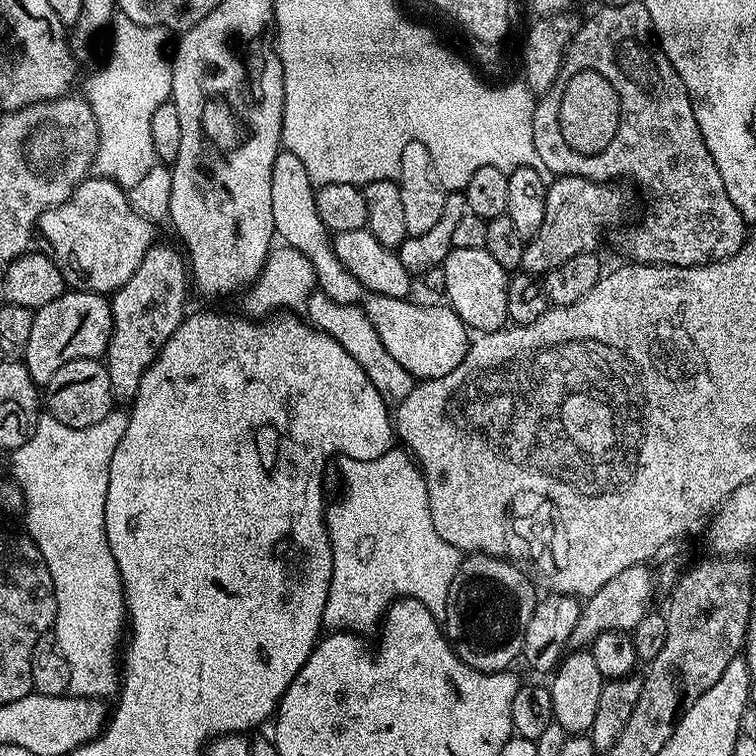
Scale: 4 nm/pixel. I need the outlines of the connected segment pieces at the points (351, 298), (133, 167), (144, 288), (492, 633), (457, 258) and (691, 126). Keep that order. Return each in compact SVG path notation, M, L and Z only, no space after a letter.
M281 149L271 167L270 210L273 211L276 236L287 246L298 249L313 265L317 287L331 301L338 305L355 305L365 295L364 287L354 278L344 263L334 254L331 233L317 216L315 185L294 153Z
M120 14L115 17L111 32L112 53L108 61L89 78L82 95L90 110L94 110L100 131L95 171L127 190L158 163L154 142L150 142L150 121L158 106L169 103L172 66L169 53L164 53L164 28L147 28L138 22L130 22L130 18Z
M163 242L153 244L150 250L146 250L146 258L142 258L138 270L134 270L134 274L130 274L130 282L123 284L117 292L111 293L112 337L102 361L108 369L112 395L117 401L131 401L142 382L142 374L146 374L146 370L154 362L154 358L158 358L162 346L166 346L170 334L174 334L174 330L184 320L186 315L184 299L188 296L187 288L190 288L190 276L186 271L185 257L179 251L177 252Z
M474 552L461 559L454 574L454 582L450 586L442 624L446 629L448 643L463 664L479 672L507 672L513 667L511 664L515 660L521 659L526 626L534 614L534 606L538 603L537 585L533 584L518 565L511 564L504 556L487 556L484 552Z
M453 248L452 253L445 258L442 267L446 274L446 286L443 295L448 296L447 303L456 312L467 329L476 334L483 334L485 332L496 332L509 323L508 311L506 310L506 290L508 289L510 276L502 266L498 266L498 262L494 262L494 258L490 258L490 254L485 248L479 248L478 250Z
M629 2L626 6L597 8L597 12L589 20L585 19L577 28L568 46L568 52L571 56L576 56L572 60L578 62L586 60L588 66L598 66L598 60L602 64L604 60L610 62L608 54L596 54L596 52L620 52L620 66L634 70L634 82L640 86L640 100L642 100L640 118L638 122L634 120L634 106L632 106L632 118L626 116L622 120L616 142L612 142L608 152L604 156L598 156L598 160L588 160L570 146L566 148L560 132L554 130L556 128L554 114L546 114L546 118L544 116L533 118L534 150L538 150L538 158L542 158L542 162L546 162L548 172L556 176L581 176L587 180L612 182L617 179L615 176L632 175L642 187L648 188L648 217L624 240L624 248L632 255L629 257L635 263L673 264L689 268L730 258L744 245L746 225L742 214L738 214L738 206L730 202L730 194L726 194L726 186L722 186L722 174L718 174L718 166L714 166L714 158L710 158L710 150L706 150L702 130L698 130L698 122L694 118L692 109L692 98L682 78L678 78L674 66L660 49L652 30L650 14L646 14L646 6L638 2Z

